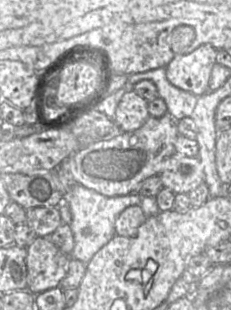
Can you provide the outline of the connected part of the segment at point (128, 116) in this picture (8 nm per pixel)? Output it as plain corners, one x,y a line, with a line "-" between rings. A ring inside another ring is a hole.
129,91
125,93
115,114
115,123
121,131
134,131
139,129
150,117
148,112
148,101
135,93

